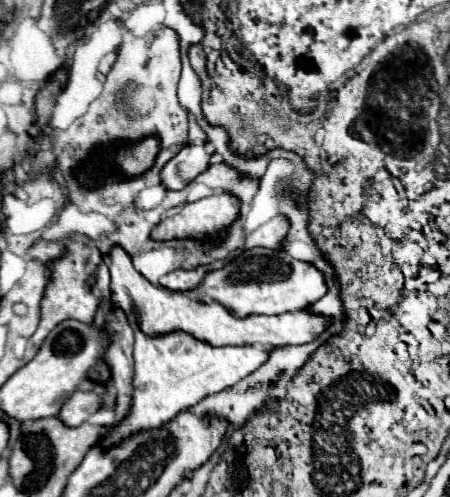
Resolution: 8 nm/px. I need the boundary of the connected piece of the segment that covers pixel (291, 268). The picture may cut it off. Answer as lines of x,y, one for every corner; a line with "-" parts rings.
255,247
243,251
225,267
209,271
195,291
201,293
203,299
213,299
221,303
231,315
243,319
247,315
279,315
307,309
325,295
327,285
323,275
311,263
297,261
283,251

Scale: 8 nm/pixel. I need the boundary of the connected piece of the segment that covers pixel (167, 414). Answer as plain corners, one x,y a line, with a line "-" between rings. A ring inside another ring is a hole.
137,323
135,327
135,375
133,375
133,393
131,407
127,415
105,427
105,433
99,439
99,445
107,451
121,445
125,439
141,433
163,427
175,419
181,411
197,405
209,395
215,395
227,387
233,387
249,373
259,369
269,357
267,347
263,345
241,345
241,347
209,347
185,331
171,331
169,335
145,335

